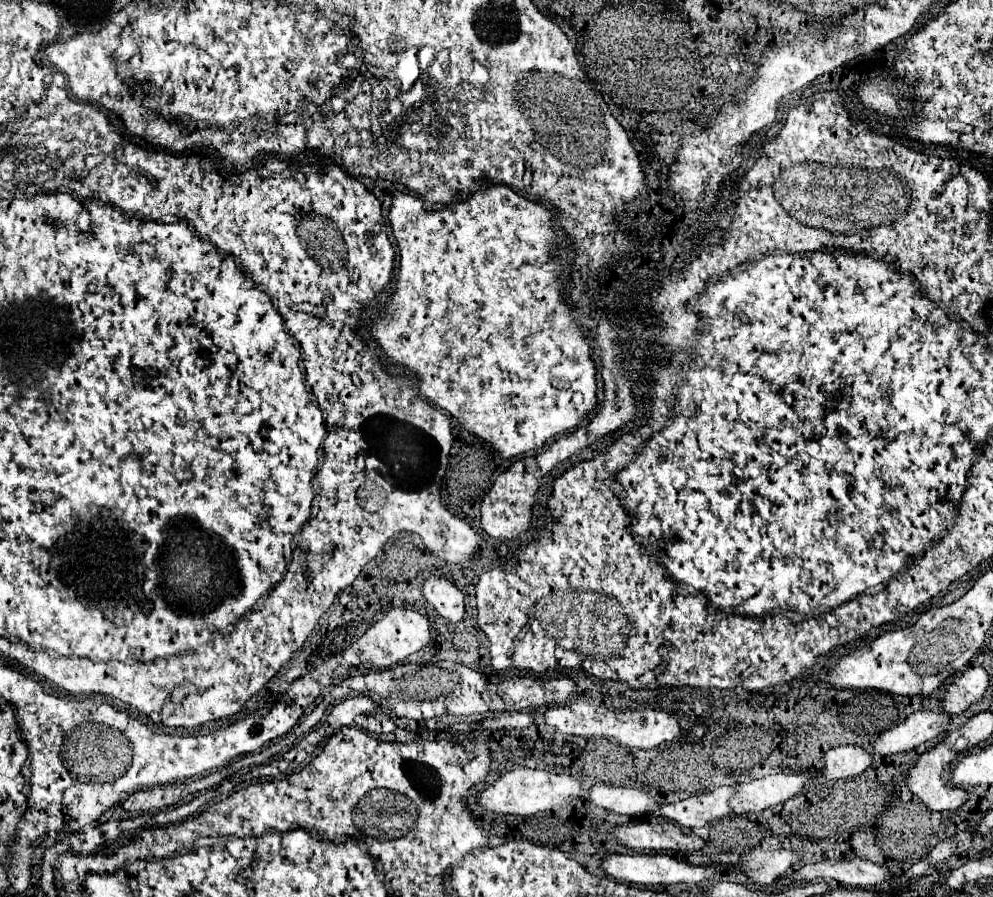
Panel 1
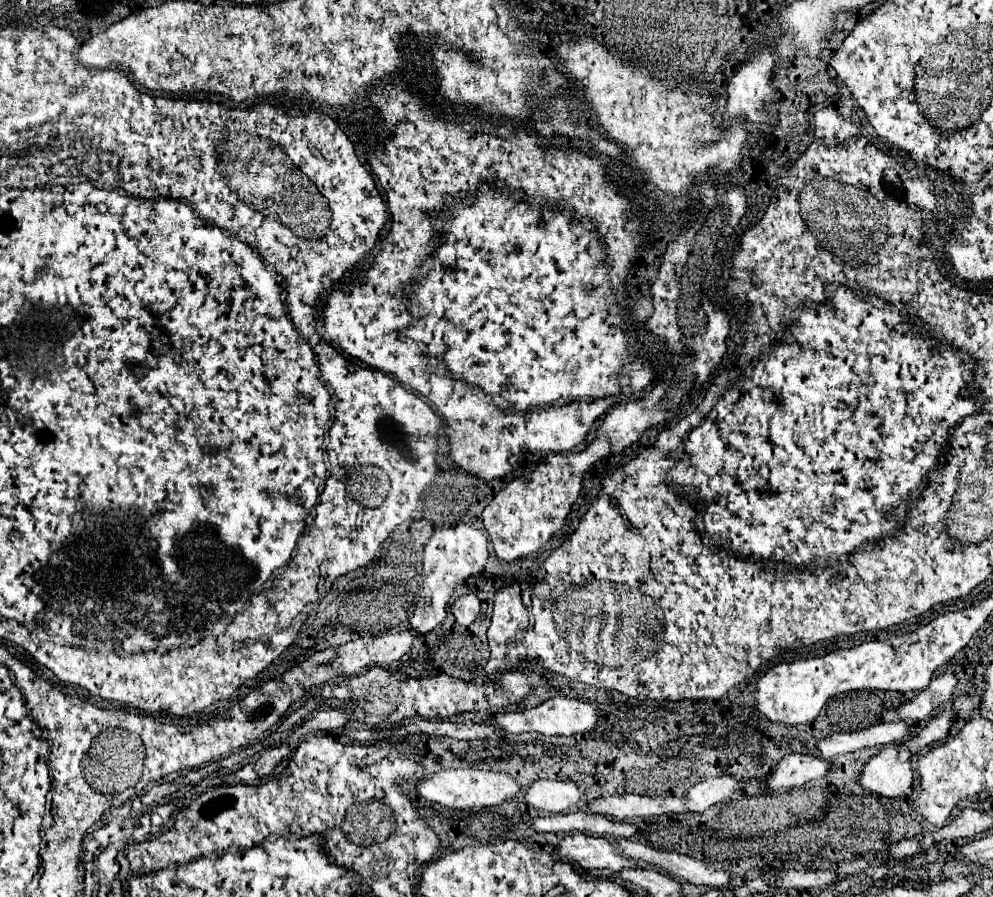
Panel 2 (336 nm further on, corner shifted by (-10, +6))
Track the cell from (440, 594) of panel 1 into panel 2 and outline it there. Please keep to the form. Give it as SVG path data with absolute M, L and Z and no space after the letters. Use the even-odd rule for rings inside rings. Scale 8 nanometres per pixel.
M464 594L464 596L458 596L452 602L450 610L452 610L452 614L454 614L454 618L456 618L456 622L460 626L470 626L478 616L480 602L478 602L478 598L474 594Z

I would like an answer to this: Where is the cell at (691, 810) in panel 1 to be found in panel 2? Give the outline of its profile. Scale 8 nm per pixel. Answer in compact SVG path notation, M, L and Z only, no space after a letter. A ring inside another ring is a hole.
M610 796L610 798L596 798L588 802L590 812L608 814L618 820L628 818L652 818L664 814L688 814L686 800L680 796Z

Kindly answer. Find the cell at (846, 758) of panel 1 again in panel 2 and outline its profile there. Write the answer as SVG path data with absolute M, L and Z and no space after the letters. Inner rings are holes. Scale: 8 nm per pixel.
M790 754L768 776L768 786L772 790L798 788L810 780L826 776L834 766L814 754Z

